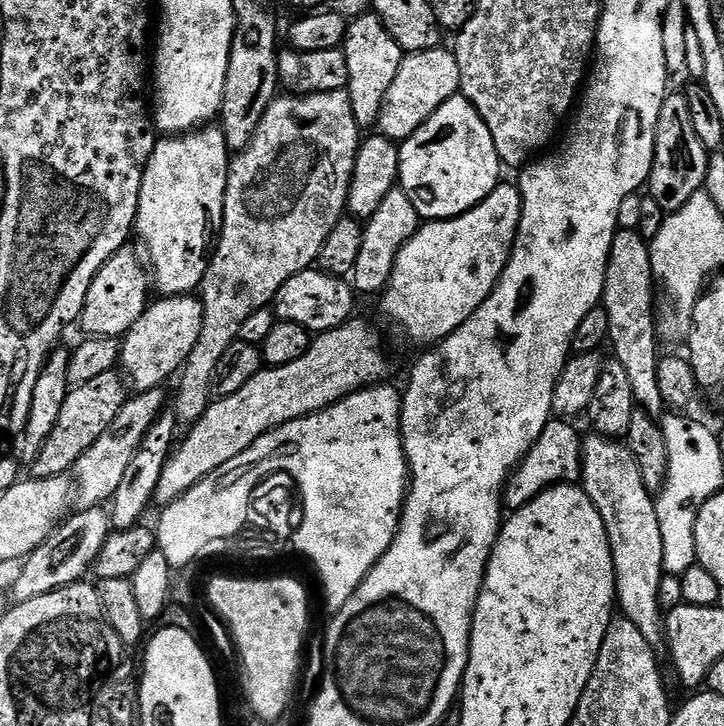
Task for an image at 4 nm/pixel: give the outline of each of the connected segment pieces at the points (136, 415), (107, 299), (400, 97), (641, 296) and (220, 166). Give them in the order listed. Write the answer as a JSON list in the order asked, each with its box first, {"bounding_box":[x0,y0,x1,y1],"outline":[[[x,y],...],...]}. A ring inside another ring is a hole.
[{"bounding_box":[74,387,165,509],"outline":[[[159,387],[133,395],[133,400],[132,397],[125,399],[118,418],[110,422],[106,434],[102,434],[102,438],[98,438],[98,442],[94,442],[94,446],[90,446],[90,450],[82,454],[74,469],[74,496],[78,504],[80,500],[81,509],[98,508],[111,501],[112,495],[122,482],[122,474],[126,474],[126,469],[130,467],[130,461],[134,458],[146,430],[150,430],[160,413],[165,411],[164,391],[163,387]]]},{"bounding_box":[78,246,150,338],"outline":[[[125,246],[115,252],[102,266],[102,270],[98,270],[94,282],[90,282],[90,290],[86,294],[86,302],[82,306],[78,321],[78,328],[84,331],[85,337],[123,338],[130,330],[130,326],[134,326],[134,322],[138,322],[138,318],[142,318],[142,314],[148,309],[150,276],[142,260],[140,265],[139,258],[130,249],[131,247]]]},{"bounding_box":[378,47,460,140],"outline":[[[447,47],[431,48],[425,52],[410,52],[405,55],[402,66],[394,78],[390,90],[386,90],[386,102],[382,102],[378,132],[391,140],[409,140],[420,126],[426,123],[451,96],[460,92],[460,71],[455,51]]]},{"bounding_box":[602,228,666,418],"outline":[[[620,228],[614,234],[614,242],[610,242],[604,279],[602,307],[606,310],[606,318],[610,318],[608,344],[610,349],[612,348],[611,355],[618,362],[622,362],[622,367],[630,377],[630,390],[634,390],[637,405],[655,418],[666,408],[658,382],[662,349],[656,345],[656,290],[658,292],[658,281],[651,268],[649,241],[644,240],[639,232],[631,228]]]},{"bounding_box":[135,126,230,297],"outline":[[[201,126],[191,132],[183,134],[168,134],[157,139],[154,150],[148,159],[148,165],[144,167],[144,177],[142,178],[142,190],[138,198],[138,210],[136,211],[135,235],[144,239],[144,244],[148,247],[148,260],[150,265],[150,276],[154,281],[154,288],[160,291],[161,297],[166,296],[186,296],[195,293],[199,289],[200,283],[204,281],[204,275],[208,269],[208,263],[212,260],[212,253],[216,247],[217,239],[220,235],[220,228],[224,225],[224,195],[226,194],[226,182],[228,181],[228,165],[230,163],[230,153],[226,146],[226,138],[222,134],[219,126]]]}]

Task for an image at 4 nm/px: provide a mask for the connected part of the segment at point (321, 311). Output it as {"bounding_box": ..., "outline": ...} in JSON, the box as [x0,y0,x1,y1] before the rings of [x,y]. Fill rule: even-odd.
{"bounding_box":[274,266,358,334],"outline":[[[313,266],[305,272],[294,274],[276,291],[274,311],[277,320],[298,322],[308,332],[319,334],[340,328],[353,319],[358,293],[343,276],[331,276]]]}

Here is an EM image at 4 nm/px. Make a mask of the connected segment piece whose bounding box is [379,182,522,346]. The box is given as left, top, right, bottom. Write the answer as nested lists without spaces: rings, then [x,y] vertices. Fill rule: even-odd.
[[[501,182],[470,211],[452,220],[424,222],[402,246],[394,274],[380,300],[380,312],[390,323],[400,323],[416,344],[439,344],[454,334],[496,289],[520,228],[522,198],[515,183]]]

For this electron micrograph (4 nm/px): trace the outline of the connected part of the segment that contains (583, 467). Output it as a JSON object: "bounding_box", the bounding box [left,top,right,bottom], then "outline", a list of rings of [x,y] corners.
{"bounding_box":[579,435,666,649],"outline":[[[585,435],[580,446],[579,483],[590,498],[590,502],[594,502],[598,514],[602,514],[602,522],[606,526],[606,534],[614,558],[616,604],[619,611],[627,620],[634,622],[638,630],[642,630],[642,638],[646,638],[646,642],[650,642],[652,648],[663,649],[666,644],[665,617],[662,615],[658,598],[658,585],[666,575],[662,562],[662,529],[658,527],[653,493],[646,490],[646,482],[642,482],[642,474],[638,474],[638,462],[634,462],[634,454],[630,454],[627,443],[612,440],[609,436]]]}

